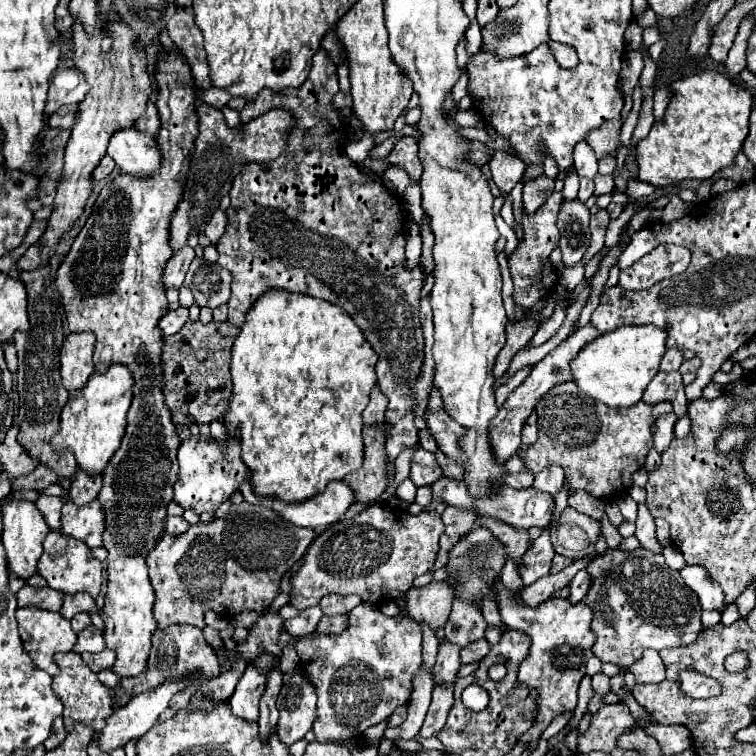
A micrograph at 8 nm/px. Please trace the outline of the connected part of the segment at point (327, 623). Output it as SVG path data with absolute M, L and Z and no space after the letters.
M348 613L335 615L335 617L323 617L319 621L319 633L343 633L347 627Z

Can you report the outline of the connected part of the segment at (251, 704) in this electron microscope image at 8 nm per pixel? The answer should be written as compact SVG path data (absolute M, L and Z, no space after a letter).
M253 663L247 665L247 671L241 675L233 697L229 699L231 709L237 717L247 719L247 721L257 721L259 719L259 699L265 689L265 673Z

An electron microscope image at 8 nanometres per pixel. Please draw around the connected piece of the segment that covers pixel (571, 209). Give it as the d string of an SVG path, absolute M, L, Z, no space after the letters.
M579 199L563 201L557 217L557 227L561 231L559 247L563 251L563 263L567 267L577 265L591 243L589 217L591 217L589 209Z

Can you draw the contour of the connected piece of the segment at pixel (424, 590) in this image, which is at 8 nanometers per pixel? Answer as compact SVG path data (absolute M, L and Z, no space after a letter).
M431 581L425 587L409 589L407 611L411 619L439 629L447 623L453 599L455 591L447 585L447 581Z

